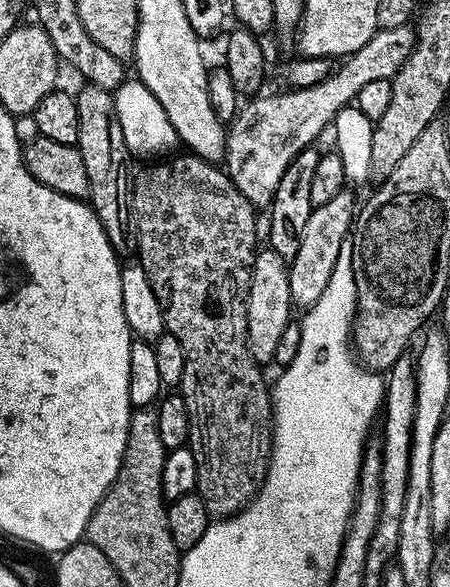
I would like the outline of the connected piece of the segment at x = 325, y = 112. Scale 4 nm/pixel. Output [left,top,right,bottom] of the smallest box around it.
[223,25,415,208]

